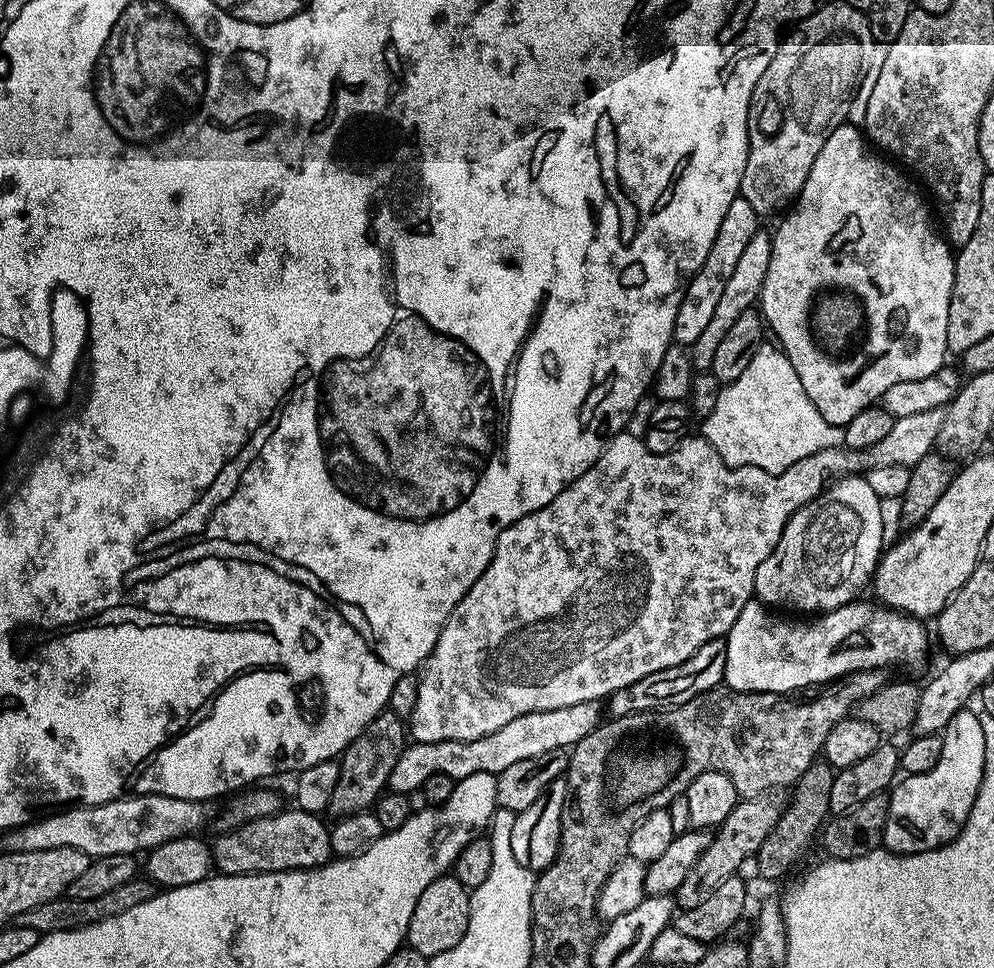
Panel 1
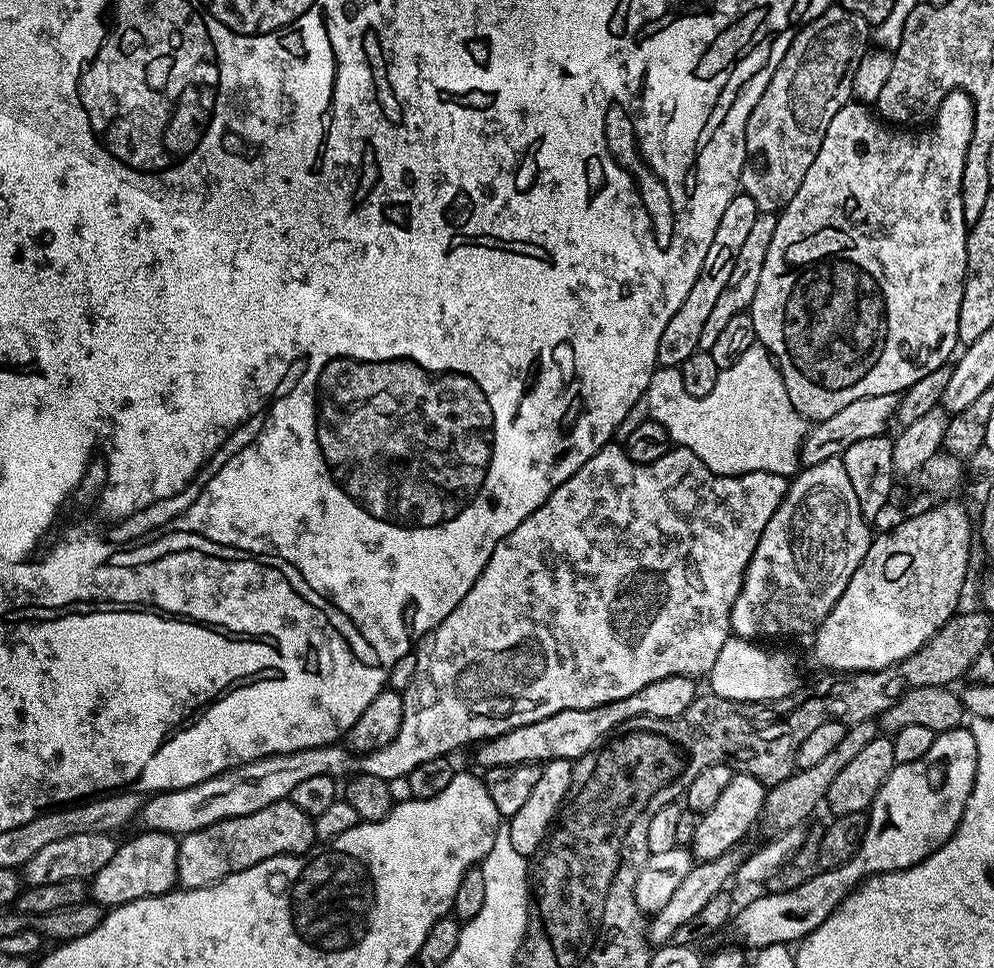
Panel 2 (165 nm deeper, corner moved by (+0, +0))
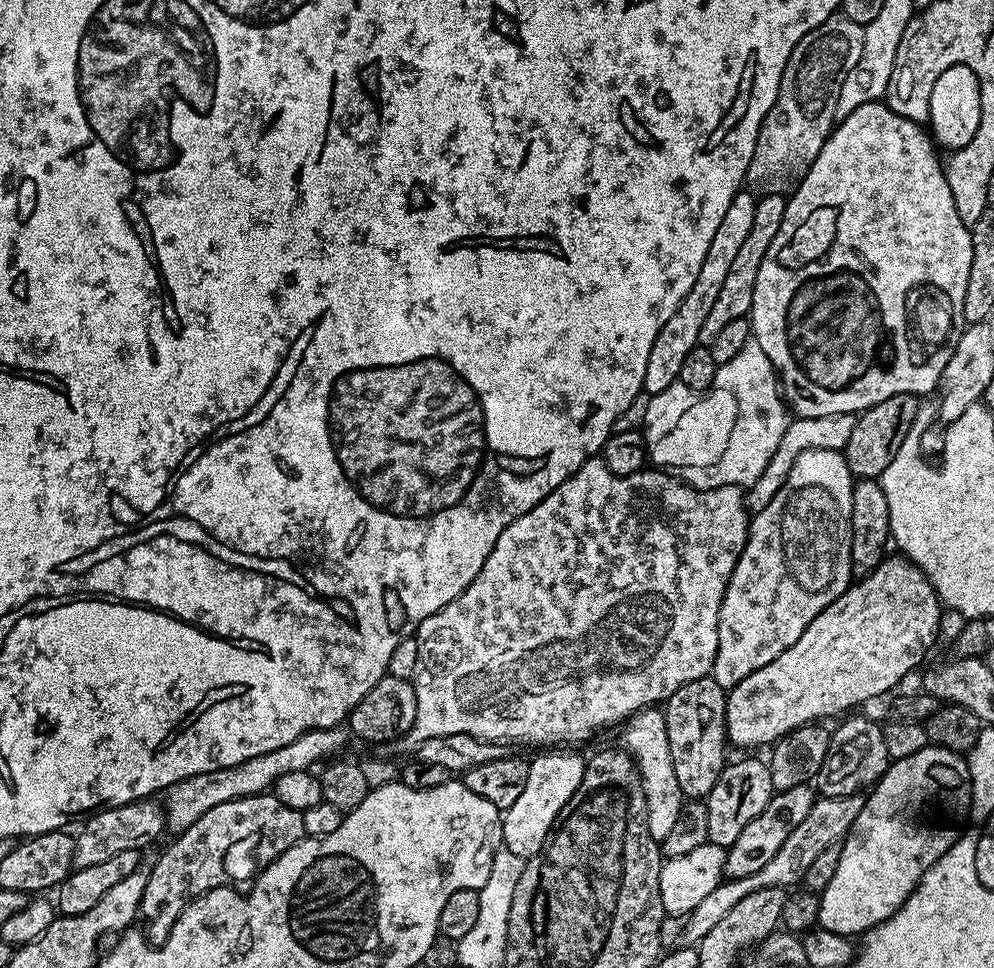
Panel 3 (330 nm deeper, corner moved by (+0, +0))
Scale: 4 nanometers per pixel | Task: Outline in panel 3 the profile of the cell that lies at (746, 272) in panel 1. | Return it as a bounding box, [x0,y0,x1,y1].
[700,196,787,346]

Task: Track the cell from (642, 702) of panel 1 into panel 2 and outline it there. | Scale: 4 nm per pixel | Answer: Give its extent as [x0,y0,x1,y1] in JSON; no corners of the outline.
[475,676,698,770]

